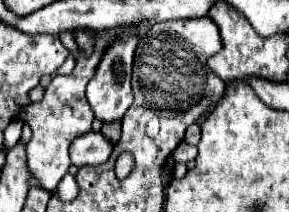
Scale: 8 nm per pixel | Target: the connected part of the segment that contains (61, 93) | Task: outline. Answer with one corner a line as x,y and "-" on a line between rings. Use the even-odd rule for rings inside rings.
134,24
134,26
124,26
120,30
112,30
106,36
98,36
92,54
86,54
84,50
78,50
78,60
76,68
70,76
54,76
50,86
46,88
46,94
40,102
32,102
28,110
22,110
22,120
30,124
32,128
32,140
26,146
28,152
28,166
34,174
34,178
40,182
42,188
54,192
58,182
66,176
70,168
70,156
68,148
74,142
74,138
86,134
92,130
92,120
95,119
92,108
86,100
86,84
96,72
96,66
100,64
106,48
118,38
118,40
128,40
132,36
140,36
144,30
144,24

